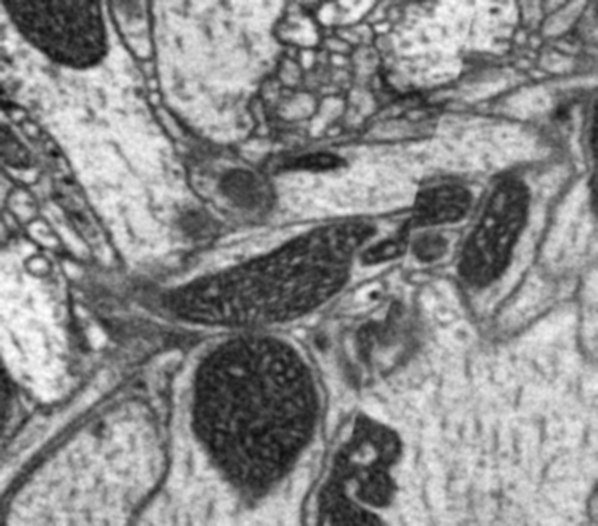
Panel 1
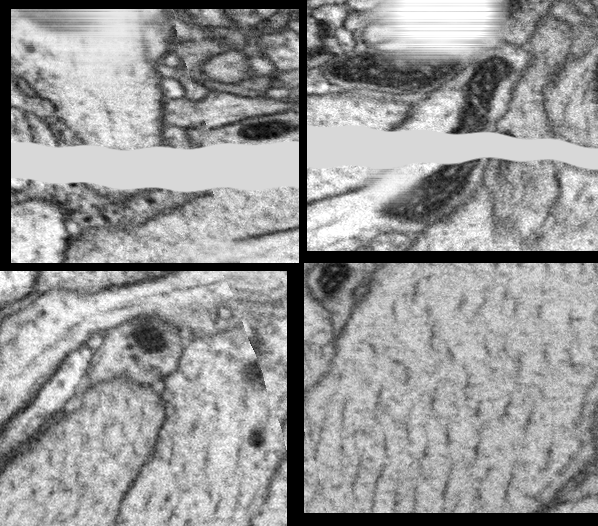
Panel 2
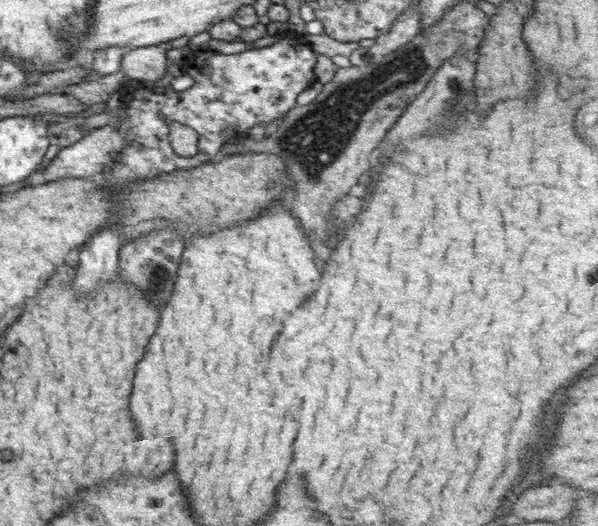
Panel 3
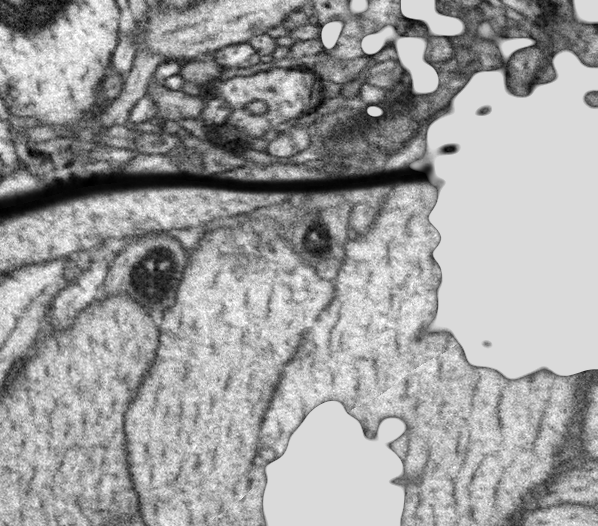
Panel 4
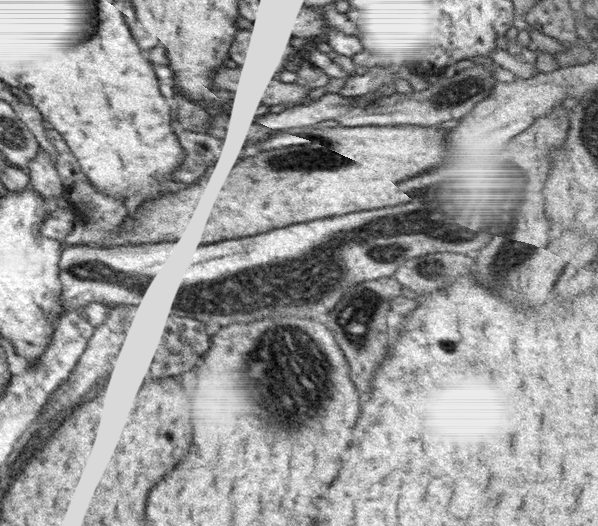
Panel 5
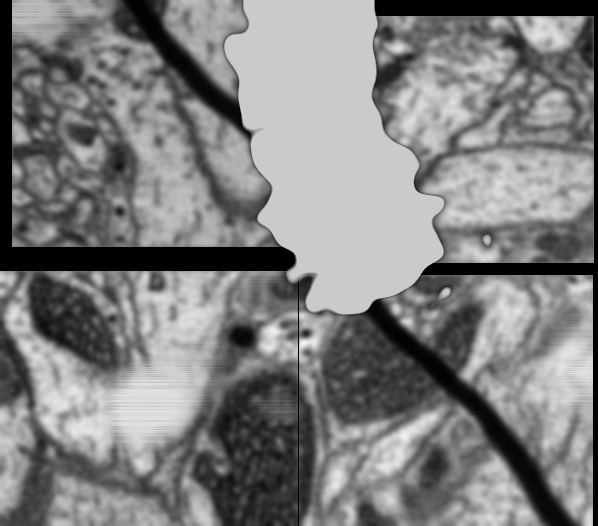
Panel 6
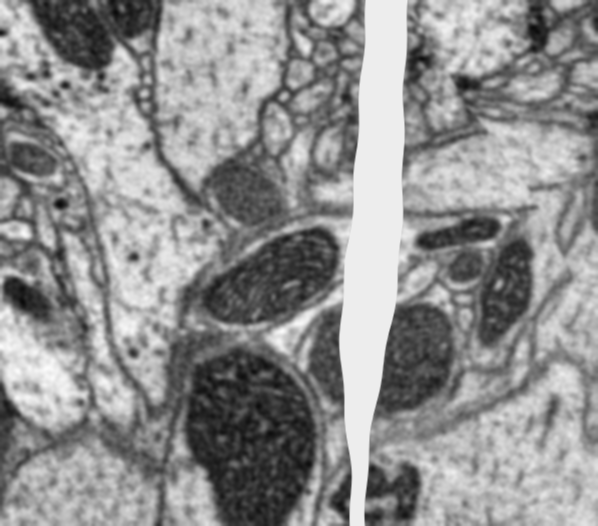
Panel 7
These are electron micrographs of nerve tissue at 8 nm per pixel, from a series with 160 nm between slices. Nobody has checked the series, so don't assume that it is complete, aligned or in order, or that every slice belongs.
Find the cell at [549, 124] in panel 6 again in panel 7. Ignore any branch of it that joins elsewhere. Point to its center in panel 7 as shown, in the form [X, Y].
[528, 88]

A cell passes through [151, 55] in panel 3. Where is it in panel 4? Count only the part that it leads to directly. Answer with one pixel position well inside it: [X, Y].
[173, 104]

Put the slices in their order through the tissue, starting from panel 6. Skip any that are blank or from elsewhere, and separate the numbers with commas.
6, 7, 1, 5, 2, 4, 3

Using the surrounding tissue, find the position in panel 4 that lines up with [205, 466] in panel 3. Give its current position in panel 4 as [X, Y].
[179, 467]

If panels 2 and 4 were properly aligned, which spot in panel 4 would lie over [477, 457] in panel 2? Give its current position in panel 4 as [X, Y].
[487, 452]

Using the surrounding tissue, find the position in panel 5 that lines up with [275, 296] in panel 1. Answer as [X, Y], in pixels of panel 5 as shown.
[298, 293]

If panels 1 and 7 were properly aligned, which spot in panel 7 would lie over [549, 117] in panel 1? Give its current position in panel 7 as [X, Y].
[555, 122]

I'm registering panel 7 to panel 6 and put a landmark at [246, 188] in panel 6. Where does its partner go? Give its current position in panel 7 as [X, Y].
[204, 226]

